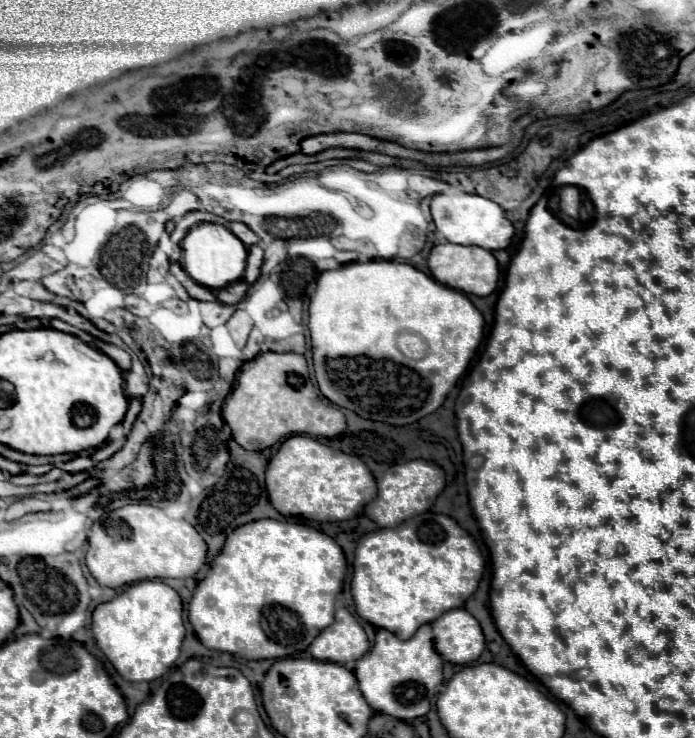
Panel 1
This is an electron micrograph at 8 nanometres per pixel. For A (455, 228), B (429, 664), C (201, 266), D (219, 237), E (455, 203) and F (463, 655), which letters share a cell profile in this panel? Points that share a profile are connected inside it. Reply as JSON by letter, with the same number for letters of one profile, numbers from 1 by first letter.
{"A":1,"B":2,"C":3,"D":3,"E":1,"F":4}

